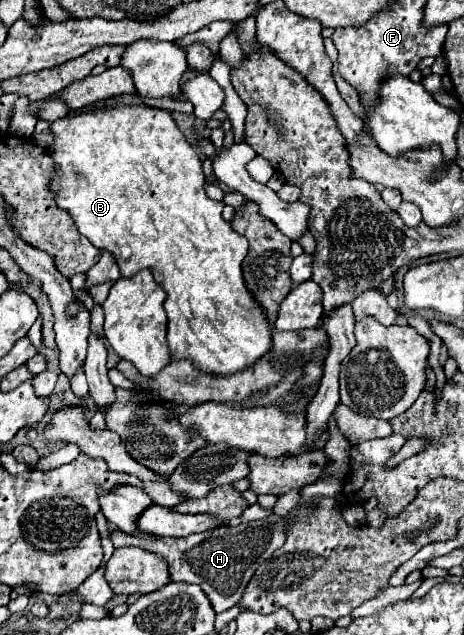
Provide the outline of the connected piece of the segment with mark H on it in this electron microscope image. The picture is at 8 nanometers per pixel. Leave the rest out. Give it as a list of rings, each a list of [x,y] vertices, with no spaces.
[[[272,514],[264,520],[256,522],[242,522],[238,526],[220,526],[210,532],[192,534],[186,538],[160,538],[154,536],[152,540],[142,540],[138,536],[130,536],[124,532],[112,532],[114,548],[120,546],[140,546],[148,552],[156,552],[168,560],[170,576],[174,582],[188,582],[196,584],[208,596],[216,614],[236,606],[248,580],[254,576],[256,568],[272,556],[276,548],[280,548],[286,540],[286,522]]]

